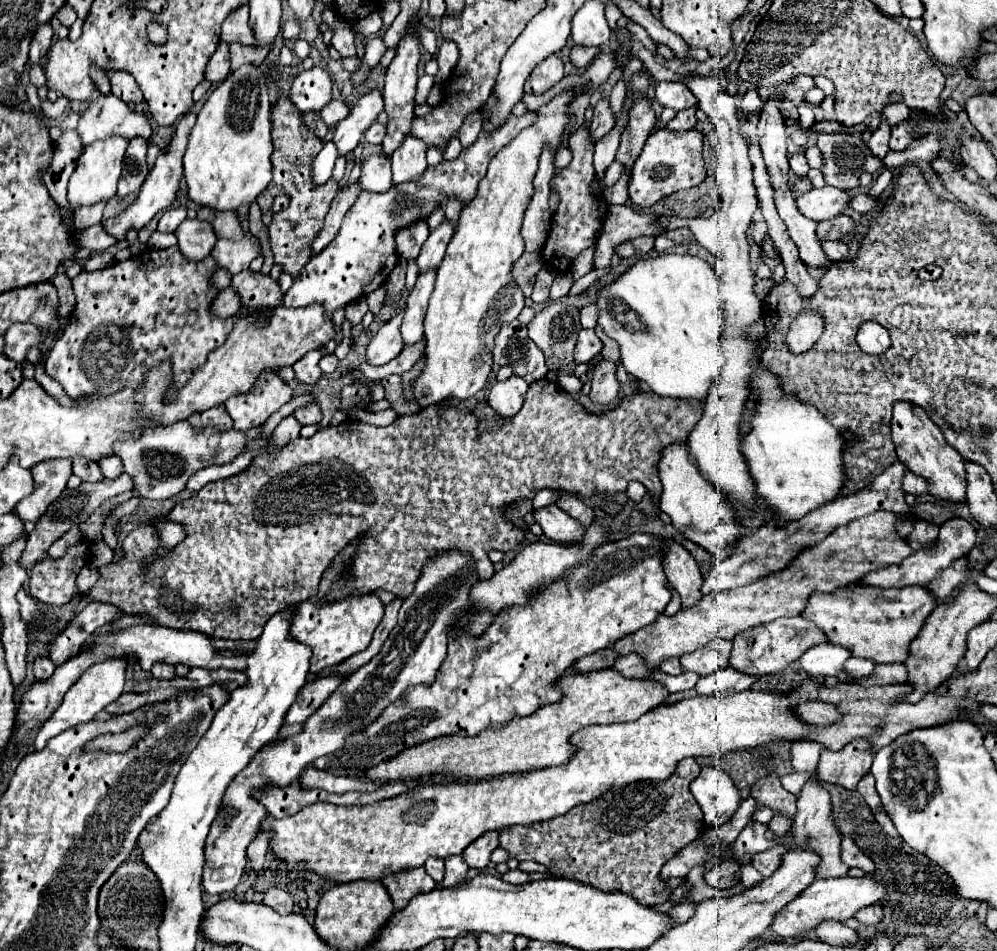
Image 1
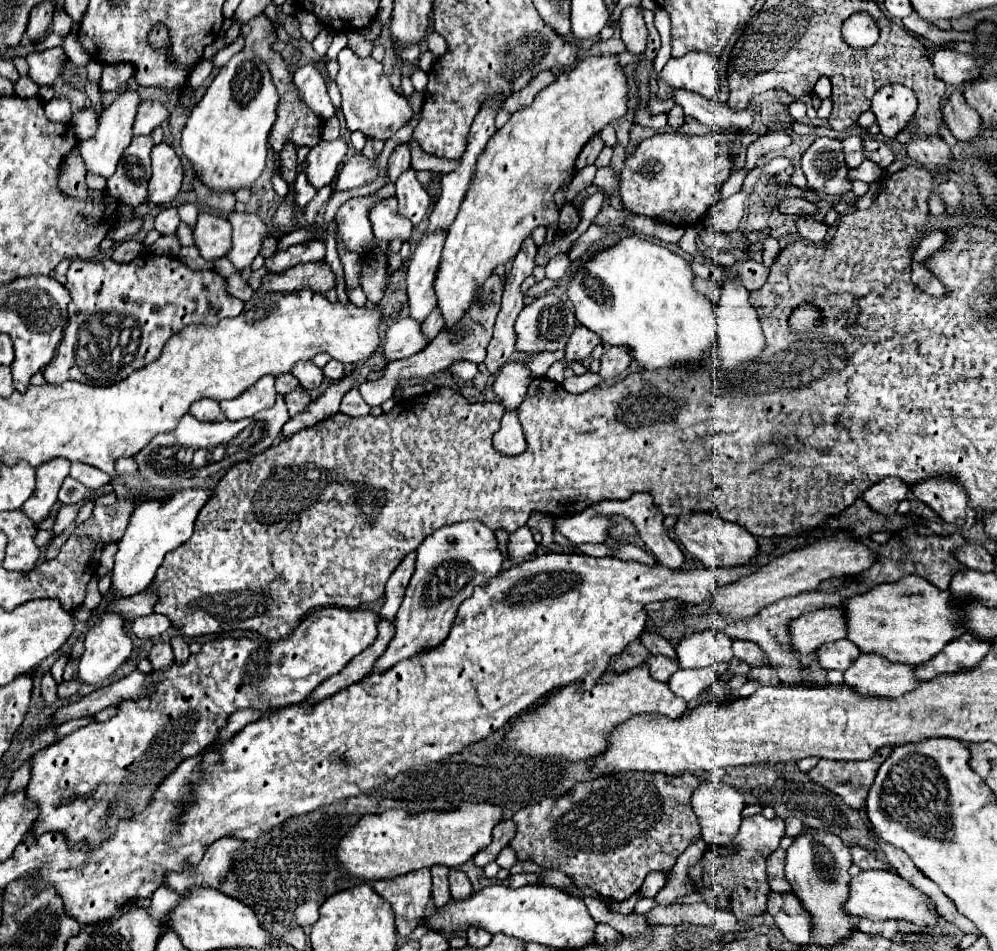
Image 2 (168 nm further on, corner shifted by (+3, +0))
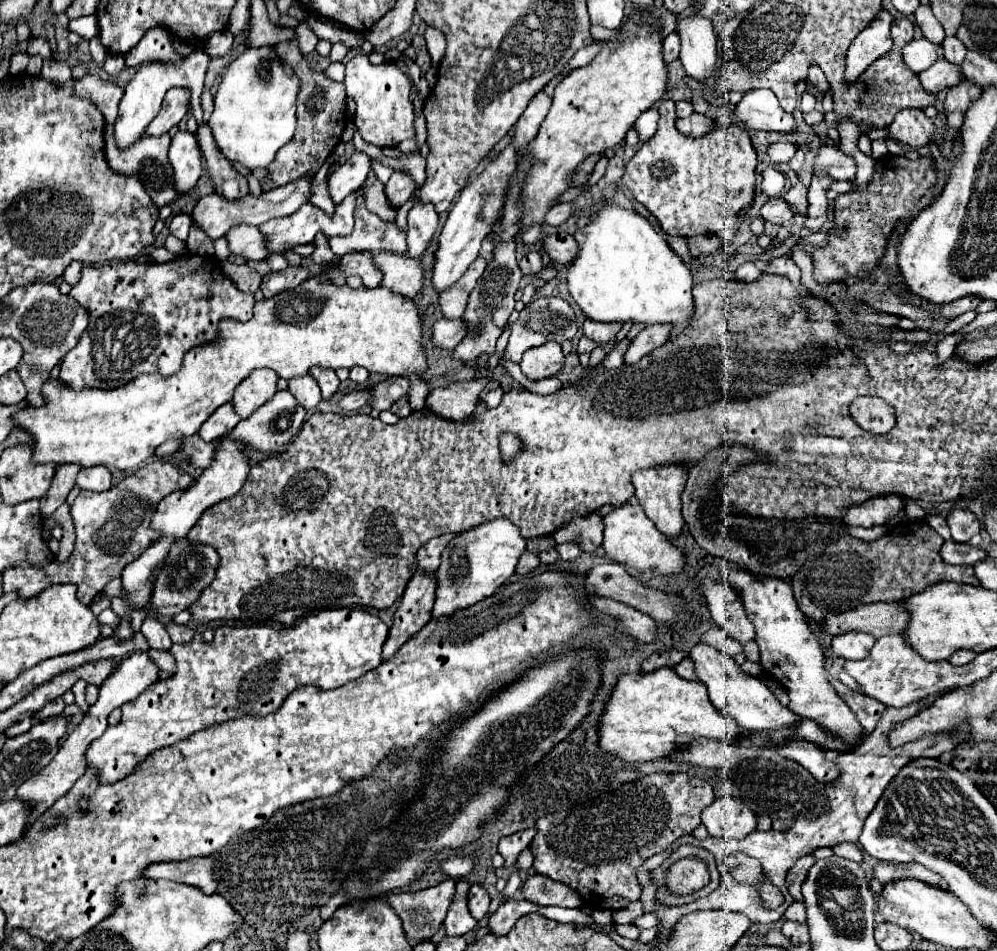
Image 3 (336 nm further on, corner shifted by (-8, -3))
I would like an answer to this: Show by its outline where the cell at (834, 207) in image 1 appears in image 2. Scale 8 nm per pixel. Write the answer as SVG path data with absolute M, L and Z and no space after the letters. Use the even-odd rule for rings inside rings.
M783 198L779 202L779 212L783 214L793 214L793 216L807 216L815 210L817 206L803 200L803 198Z

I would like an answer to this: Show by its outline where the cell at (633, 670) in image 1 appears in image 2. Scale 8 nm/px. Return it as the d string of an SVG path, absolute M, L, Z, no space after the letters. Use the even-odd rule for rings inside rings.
M651 656L647 660L647 666L651 670L651 676L659 682L669 682L669 678L679 670L677 658L667 658L667 656Z

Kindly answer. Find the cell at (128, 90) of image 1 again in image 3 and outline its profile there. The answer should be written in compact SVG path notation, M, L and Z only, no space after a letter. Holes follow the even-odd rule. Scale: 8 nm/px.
M110 55L110 57L106 59L106 63L104 63L104 71L106 71L110 77L118 77L124 67L126 67L126 63L124 63L124 59L118 57L118 55Z

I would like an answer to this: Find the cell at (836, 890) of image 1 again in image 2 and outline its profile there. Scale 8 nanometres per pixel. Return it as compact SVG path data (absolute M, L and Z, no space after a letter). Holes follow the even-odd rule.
M865 870L851 878L851 896L847 900L847 912L851 912L851 916L855 918L869 920L907 920L929 930L935 928L939 922L939 916L929 906L929 898L891 870Z

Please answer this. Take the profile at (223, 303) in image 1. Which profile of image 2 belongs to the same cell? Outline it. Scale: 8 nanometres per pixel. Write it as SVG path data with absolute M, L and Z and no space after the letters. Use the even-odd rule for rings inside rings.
M235 272L235 274L231 274L231 276L227 278L227 292L229 292L231 296L243 300L243 302L247 302L247 300L253 296L253 290L251 290L249 284L241 278L239 272Z

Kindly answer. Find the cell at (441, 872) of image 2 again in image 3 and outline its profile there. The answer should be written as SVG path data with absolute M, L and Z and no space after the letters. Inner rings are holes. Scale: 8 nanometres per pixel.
M462 879L462 881L456 883L456 893L454 893L454 899L450 903L448 915L444 919L446 935L466 935L466 933L470 933L478 925L476 919L470 915L468 905L466 905L468 889L470 889L468 881Z

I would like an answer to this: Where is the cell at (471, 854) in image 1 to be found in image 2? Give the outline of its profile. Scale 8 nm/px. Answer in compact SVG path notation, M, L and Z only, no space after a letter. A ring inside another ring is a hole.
M503 820L503 822L499 822L499 824L493 828L493 840L491 840L491 844L489 844L483 852L477 852L473 862L475 862L477 866L481 866L481 868L487 866L489 862L493 862L493 860L497 858L497 854L513 840L515 832L517 832L517 826L515 826L513 820Z

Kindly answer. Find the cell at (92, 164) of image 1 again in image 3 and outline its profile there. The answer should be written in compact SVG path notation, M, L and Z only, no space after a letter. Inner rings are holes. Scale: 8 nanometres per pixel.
M194 51L182 63L176 63L176 65L162 65L162 63L142 65L138 69L138 73L134 75L134 79L128 83L128 87L124 89L124 95L120 99L118 117L116 117L116 123L114 123L114 141L116 141L116 147L120 151L128 149L130 143L136 143L140 137L144 137L146 127L152 123L152 119L160 111L160 103L162 103L166 91L172 89L172 87L188 87L188 89L191 89L193 115L198 124L202 123L201 95L204 89L204 75L206 75L208 63L210 63L210 57L206 53Z

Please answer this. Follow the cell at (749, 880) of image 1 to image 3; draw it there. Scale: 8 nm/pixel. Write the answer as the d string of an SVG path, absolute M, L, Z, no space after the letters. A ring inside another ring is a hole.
M794 901L794 903L786 909L784 919L788 919L788 921L796 921L796 923L806 923L806 909L802 907L800 901Z

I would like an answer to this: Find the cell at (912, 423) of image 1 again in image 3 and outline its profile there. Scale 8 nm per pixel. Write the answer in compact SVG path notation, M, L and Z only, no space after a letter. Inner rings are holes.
M952 509L948 513L946 521L948 521L948 527L950 527L952 539L958 541L958 543L968 541L970 537L974 537L974 535L980 533L980 521L978 521L978 517L972 511Z

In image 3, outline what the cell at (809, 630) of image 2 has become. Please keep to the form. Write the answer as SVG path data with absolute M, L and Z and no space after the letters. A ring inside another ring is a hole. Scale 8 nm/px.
M902 601L874 603L846 611L846 615L830 615L830 619L826 619L826 627L820 627L820 631L830 637L838 637L846 631L862 631L878 639L882 635L896 635L898 631L904 631L906 623L908 617L902 609Z

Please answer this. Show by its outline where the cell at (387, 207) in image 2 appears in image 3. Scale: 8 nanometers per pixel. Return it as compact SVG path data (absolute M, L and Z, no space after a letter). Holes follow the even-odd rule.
M376 181L372 187L366 187L364 197L366 197L366 207L370 213L376 213L380 219L386 219L386 221L396 219L398 209L390 207L390 201L386 199L386 191L384 191L382 181Z

